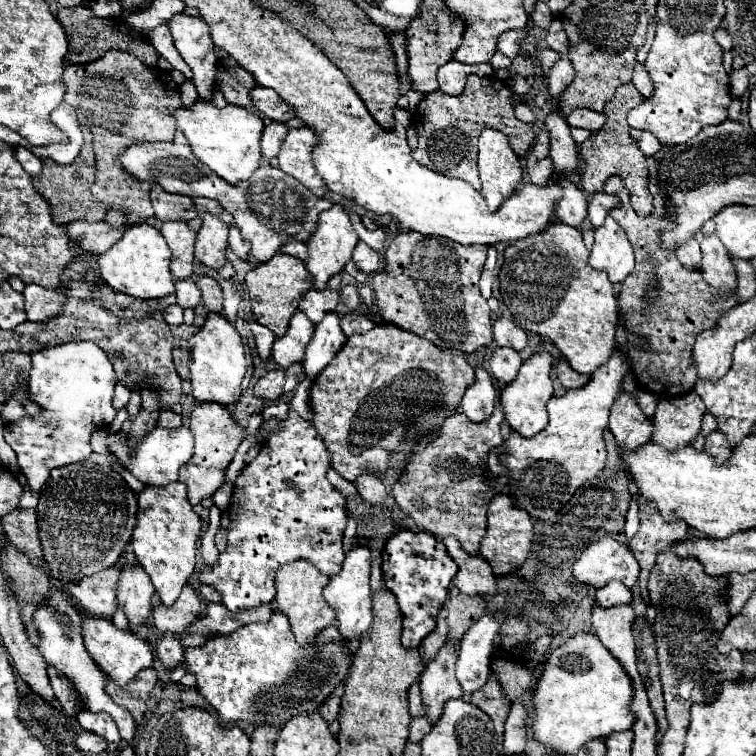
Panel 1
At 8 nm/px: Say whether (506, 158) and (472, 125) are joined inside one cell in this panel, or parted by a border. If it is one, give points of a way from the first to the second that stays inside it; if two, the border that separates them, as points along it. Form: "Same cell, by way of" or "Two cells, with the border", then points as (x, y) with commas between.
Two cells, with the border (480, 190), (481, 179), (477, 166), (479, 153), (478, 139), (484, 129), (492, 128), (505, 133), (516, 155)

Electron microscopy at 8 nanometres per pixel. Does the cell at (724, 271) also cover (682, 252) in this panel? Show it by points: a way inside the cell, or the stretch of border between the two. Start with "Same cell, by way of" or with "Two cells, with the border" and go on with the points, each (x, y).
Two cells, with the border (699, 270), (702, 260), (701, 249), (699, 244), (700, 237)

